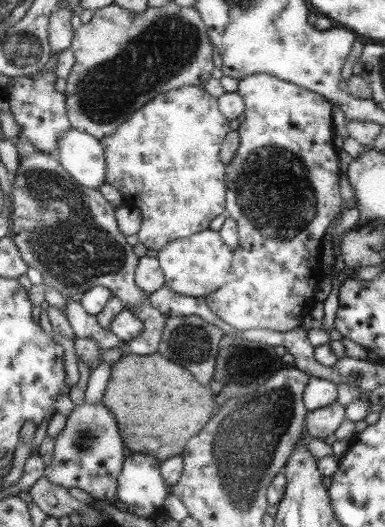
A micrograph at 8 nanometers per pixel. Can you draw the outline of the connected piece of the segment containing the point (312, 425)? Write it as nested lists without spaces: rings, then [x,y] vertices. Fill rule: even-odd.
[[[335,401],[328,407],[307,411],[303,419],[303,429],[312,439],[324,439],[330,433],[334,433],[344,419],[344,407]]]

